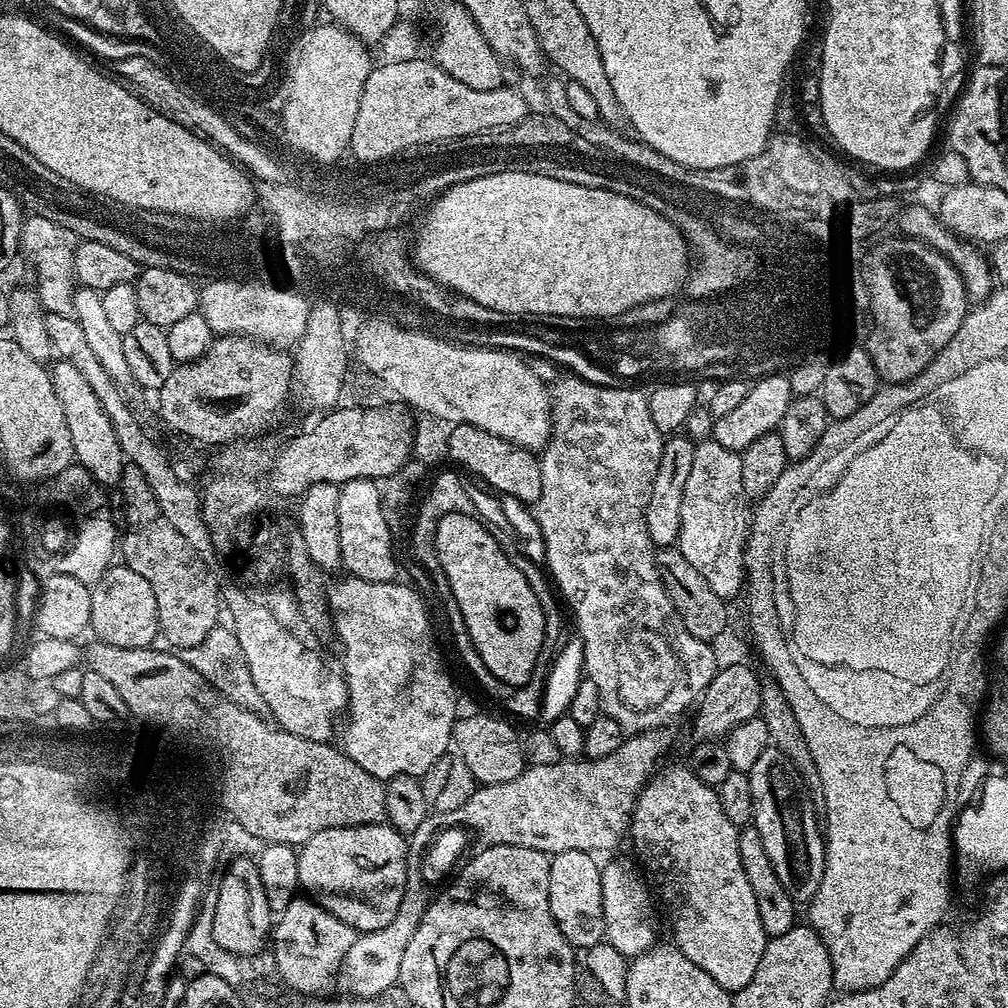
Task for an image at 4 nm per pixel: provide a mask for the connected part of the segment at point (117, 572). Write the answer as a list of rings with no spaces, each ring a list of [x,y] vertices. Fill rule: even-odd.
[[[113,566],[92,588],[90,604],[90,628],[97,641],[110,646],[134,646],[146,648],[157,639],[160,631],[158,622],[158,598],[150,590],[150,582],[127,566]]]

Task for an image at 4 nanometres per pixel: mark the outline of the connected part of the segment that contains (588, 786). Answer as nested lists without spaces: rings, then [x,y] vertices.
[[[665,726],[663,728],[651,728],[648,732],[637,732],[629,735],[625,742],[609,757],[600,758],[596,760],[589,760],[587,758],[561,758],[557,764],[551,764],[550,766],[538,766],[533,764],[525,767],[522,774],[518,774],[518,778],[514,778],[510,782],[498,782],[497,784],[485,784],[477,787],[474,794],[470,794],[470,798],[466,798],[466,802],[462,802],[462,806],[458,806],[458,810],[453,812],[437,812],[430,814],[426,818],[426,822],[422,822],[422,826],[418,826],[418,830],[414,830],[410,833],[410,839],[408,840],[408,873],[406,874],[406,890],[404,891],[404,897],[402,898],[402,906],[398,906],[398,914],[394,914],[394,918],[387,926],[382,926],[382,930],[374,930],[373,932],[362,932],[357,935],[356,941],[350,946],[350,950],[346,950],[344,955],[344,961],[340,963],[340,971],[338,973],[338,984],[345,988],[347,995],[352,998],[374,998],[374,994],[382,994],[386,990],[397,987],[400,983],[400,967],[402,966],[402,957],[406,954],[406,945],[410,942],[410,938],[414,938],[414,930],[418,930],[418,926],[422,922],[422,918],[428,910],[430,903],[430,895],[428,896],[428,890],[430,890],[430,884],[424,880],[423,874],[420,872],[420,867],[423,862],[423,854],[427,850],[428,843],[431,842],[432,836],[438,834],[442,830],[447,828],[461,827],[467,830],[469,833],[474,834],[481,841],[481,845],[487,846],[489,844],[509,844],[510,846],[526,846],[527,848],[533,848],[539,852],[547,852],[549,854],[555,854],[557,852],[565,852],[566,850],[582,850],[583,852],[590,852],[593,854],[601,854],[604,850],[615,851],[614,849],[624,838],[627,837],[631,827],[632,812],[636,807],[636,800],[640,796],[640,792],[644,789],[648,781],[651,780],[655,770],[657,769],[658,760],[669,750],[672,744],[672,732],[671,727]]]

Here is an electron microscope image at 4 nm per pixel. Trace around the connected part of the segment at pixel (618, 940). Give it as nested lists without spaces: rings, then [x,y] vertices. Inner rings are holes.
[[[613,855],[613,860],[603,861],[600,870],[604,934],[606,943],[614,946],[614,950],[618,950],[622,955],[631,958],[642,955],[657,943],[656,932],[648,925],[649,881],[635,859],[627,860],[626,857],[618,855]]]

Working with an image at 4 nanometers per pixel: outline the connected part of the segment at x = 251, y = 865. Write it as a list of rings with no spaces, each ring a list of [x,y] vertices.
[[[236,858],[223,869],[220,889],[215,889],[214,938],[239,958],[252,956],[267,945],[274,928],[274,914],[266,902],[266,890],[262,890],[262,878],[258,876],[255,859]]]

